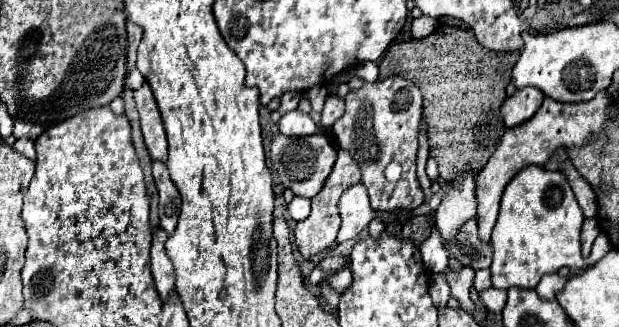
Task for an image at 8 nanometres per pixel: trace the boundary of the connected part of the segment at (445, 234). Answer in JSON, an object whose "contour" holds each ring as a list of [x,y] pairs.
{"contour":[[[472,174],[458,176],[452,182],[450,190],[444,194],[442,204],[436,210],[436,226],[440,230],[442,244],[448,254],[448,266],[454,274],[458,274],[462,270],[462,264],[456,260],[456,256],[452,256],[452,252],[448,248],[450,238],[456,236],[456,232],[460,232],[460,224],[466,224],[474,216],[476,216],[474,176]]]}

